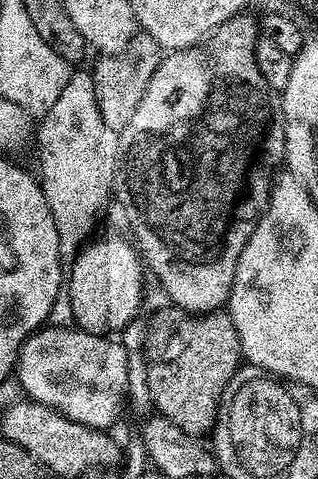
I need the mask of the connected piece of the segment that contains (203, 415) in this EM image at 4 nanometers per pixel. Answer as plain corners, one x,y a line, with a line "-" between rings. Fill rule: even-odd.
228,311
202,312
200,315
203,322
195,326
195,340
197,332
201,332
201,338
209,342
209,364
193,364
193,376
183,376
183,380
175,380
173,374
177,374
177,370
169,366
157,366
152,377
147,374
154,409
175,422
179,430
198,438
204,437
204,432
205,435
212,433
213,425
217,423
217,407
221,404
221,395
225,393
227,382
231,382
231,378
243,364
239,334

